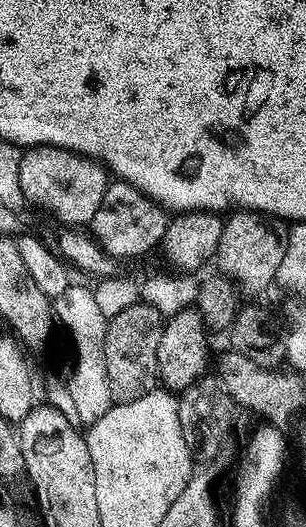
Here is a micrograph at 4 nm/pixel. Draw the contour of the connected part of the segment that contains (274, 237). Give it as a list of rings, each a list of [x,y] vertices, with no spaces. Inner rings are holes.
[[[237,209],[225,219],[223,237],[219,237],[215,256],[216,270],[236,283],[242,292],[265,291],[274,286],[283,253],[287,253],[286,224],[260,211]],[[233,215],[233,216],[232,216]]]

